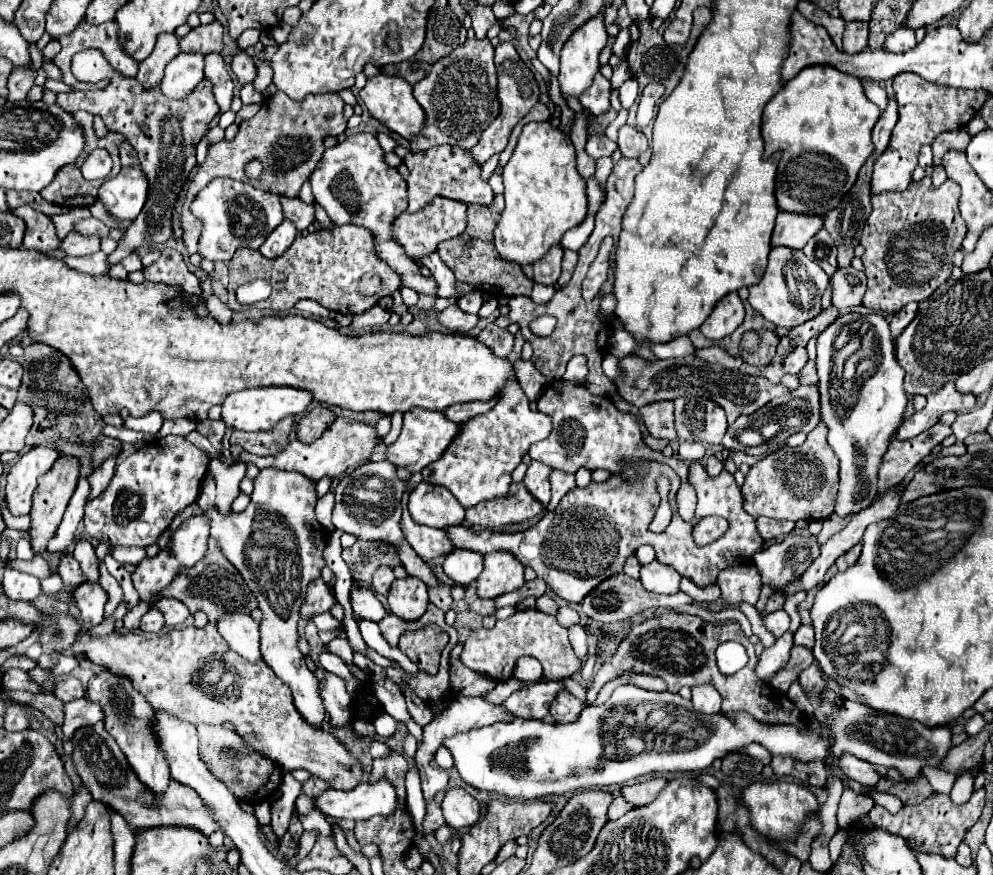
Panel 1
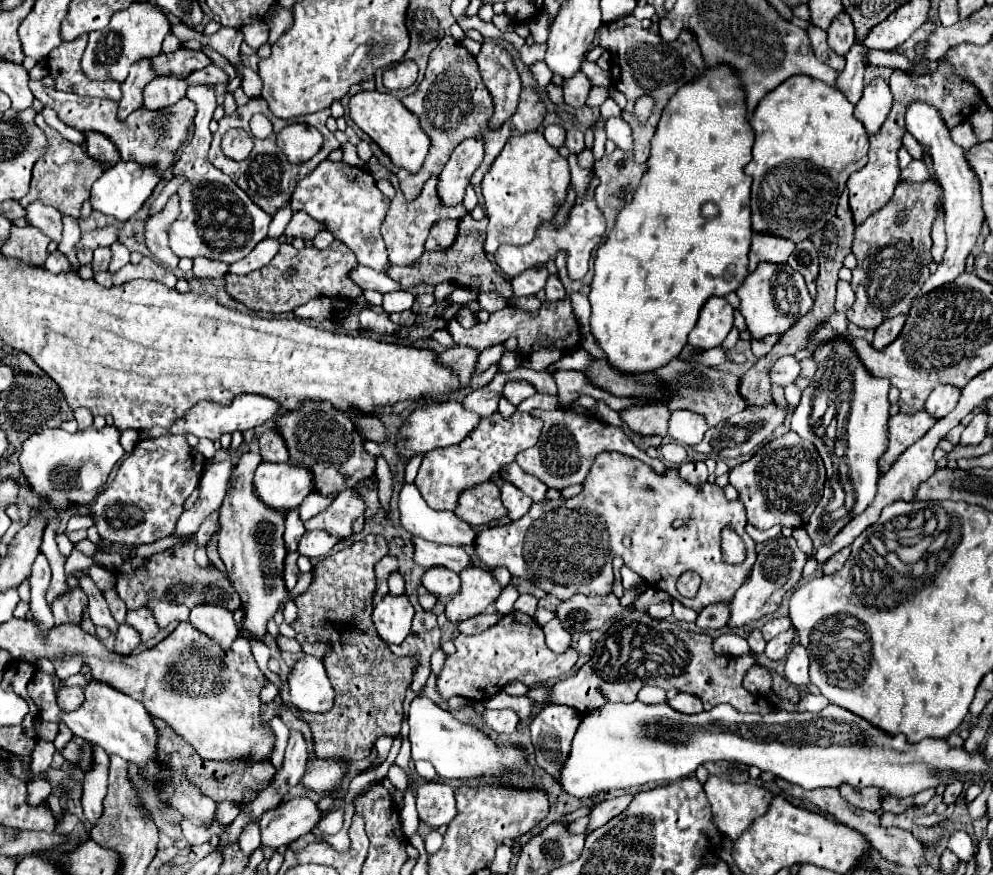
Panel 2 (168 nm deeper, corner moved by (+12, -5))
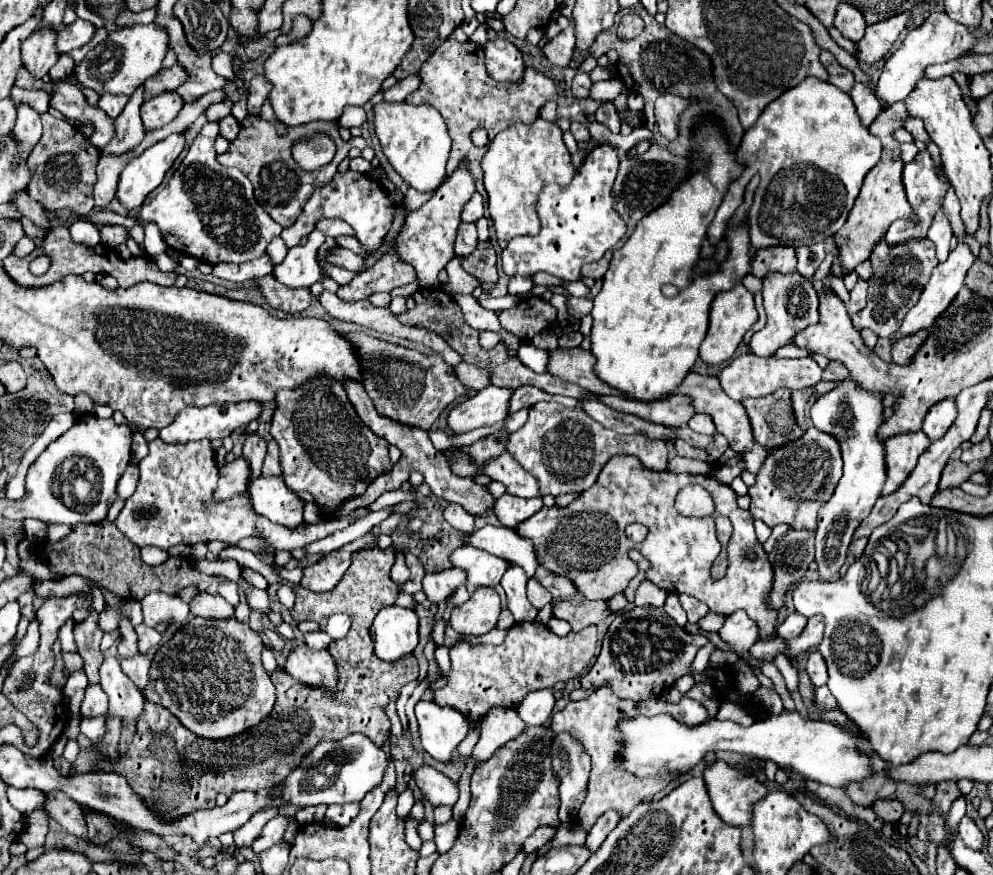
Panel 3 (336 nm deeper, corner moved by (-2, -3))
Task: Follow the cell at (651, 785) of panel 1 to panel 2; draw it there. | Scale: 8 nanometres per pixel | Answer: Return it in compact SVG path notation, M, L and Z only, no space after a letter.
M621 795L621 797L611 797L605 803L599 803L591 813L589 813L589 825L585 829L585 835L599 829L601 825L605 825L609 819L617 817L621 811L625 811L625 807L629 805L631 795Z

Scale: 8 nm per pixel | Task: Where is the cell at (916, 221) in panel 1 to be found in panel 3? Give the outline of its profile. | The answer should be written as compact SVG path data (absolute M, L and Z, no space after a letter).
M881 239L873 253L871 253L871 265L873 265L873 275L867 281L869 283L869 301L867 307L855 315L851 315L851 321L855 329L873 329L879 337L891 337L893 333L899 331L903 317L907 311L919 301L919 295L925 287L925 283L931 277L931 271L937 267L937 257L935 257L935 245L933 241L925 239L913 239L907 245L889 245L885 239Z

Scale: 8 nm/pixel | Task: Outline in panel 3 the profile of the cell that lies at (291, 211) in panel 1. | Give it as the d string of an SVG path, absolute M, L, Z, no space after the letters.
M321 219L317 223L317 229L323 231L327 237L339 237L339 235L353 235L351 227L345 221L339 219Z

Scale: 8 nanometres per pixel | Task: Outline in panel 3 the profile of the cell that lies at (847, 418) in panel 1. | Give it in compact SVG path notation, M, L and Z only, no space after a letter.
M853 377L837 381L835 389L821 395L811 407L811 421L819 431L837 439L843 455L843 477L833 497L819 509L819 529L815 533L815 559L819 563L821 579L833 579L845 563L845 553L859 523L869 517L875 501L879 499L885 479L885 441L879 439L877 429L883 425L883 393L873 393L855 383Z

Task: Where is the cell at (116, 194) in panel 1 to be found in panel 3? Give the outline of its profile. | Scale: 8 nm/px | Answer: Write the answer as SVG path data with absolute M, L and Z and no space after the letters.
M169 135L167 139L145 149L143 155L133 159L123 169L117 187L117 199L127 211L139 209L145 197L161 185L165 173L171 169L171 165L183 151L183 145L183 135Z

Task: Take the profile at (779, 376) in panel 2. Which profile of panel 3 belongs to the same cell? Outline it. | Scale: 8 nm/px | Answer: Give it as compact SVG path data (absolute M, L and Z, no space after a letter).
M741 355L737 359L733 359L729 363L729 367L723 369L719 381L723 391L727 391L727 395L735 401L743 401L745 397L765 397L773 391L777 391L779 387L787 387L787 389L805 389L805 387L813 387L817 381L821 381L821 373L823 369L817 365L817 361L813 361L811 357L803 357L803 359L765 359L765 357L757 357L757 355Z

